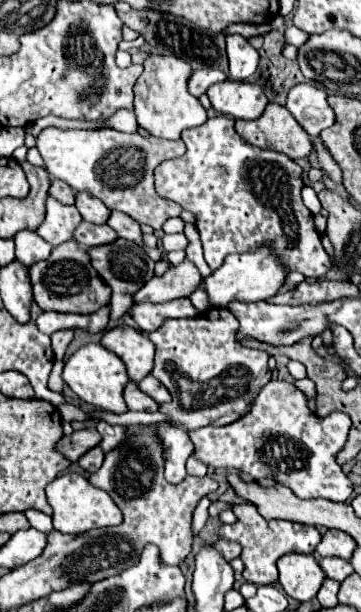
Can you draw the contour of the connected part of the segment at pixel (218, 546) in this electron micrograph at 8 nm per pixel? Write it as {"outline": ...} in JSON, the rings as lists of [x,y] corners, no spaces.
{"outline":[[[217,540],[215,544],[213,544],[213,548],[217,550],[217,552],[221,552],[221,556],[229,562],[229,560],[233,560],[233,558],[237,558],[239,554],[241,554],[241,546],[235,542],[227,542],[227,540]]]}

